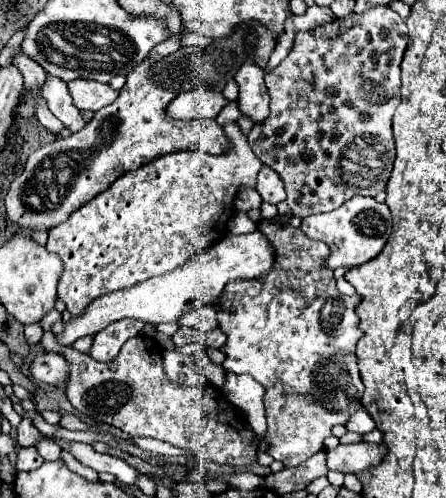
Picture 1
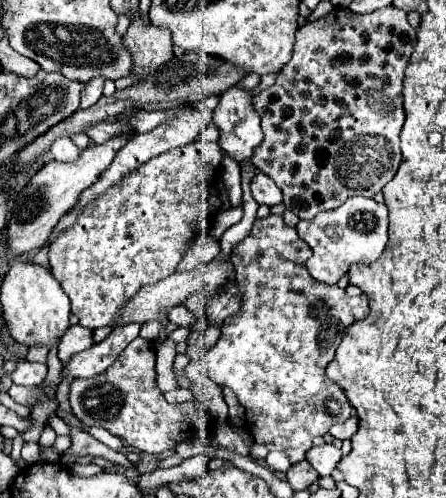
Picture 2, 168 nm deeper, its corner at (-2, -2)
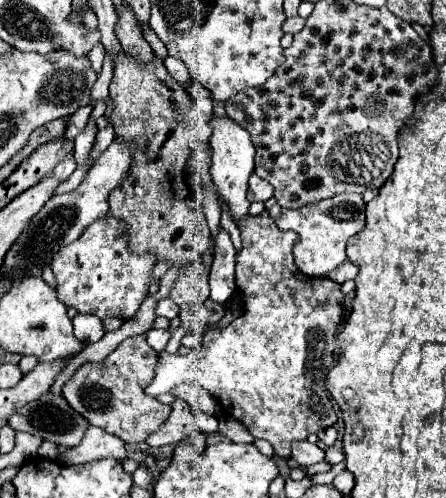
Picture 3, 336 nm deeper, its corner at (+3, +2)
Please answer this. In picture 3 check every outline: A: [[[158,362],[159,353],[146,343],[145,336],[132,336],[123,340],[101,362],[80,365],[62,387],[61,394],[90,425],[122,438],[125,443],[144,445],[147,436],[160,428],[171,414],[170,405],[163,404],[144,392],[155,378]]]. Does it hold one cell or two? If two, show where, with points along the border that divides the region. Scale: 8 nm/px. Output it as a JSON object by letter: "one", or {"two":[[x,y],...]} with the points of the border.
{"A":"one"}

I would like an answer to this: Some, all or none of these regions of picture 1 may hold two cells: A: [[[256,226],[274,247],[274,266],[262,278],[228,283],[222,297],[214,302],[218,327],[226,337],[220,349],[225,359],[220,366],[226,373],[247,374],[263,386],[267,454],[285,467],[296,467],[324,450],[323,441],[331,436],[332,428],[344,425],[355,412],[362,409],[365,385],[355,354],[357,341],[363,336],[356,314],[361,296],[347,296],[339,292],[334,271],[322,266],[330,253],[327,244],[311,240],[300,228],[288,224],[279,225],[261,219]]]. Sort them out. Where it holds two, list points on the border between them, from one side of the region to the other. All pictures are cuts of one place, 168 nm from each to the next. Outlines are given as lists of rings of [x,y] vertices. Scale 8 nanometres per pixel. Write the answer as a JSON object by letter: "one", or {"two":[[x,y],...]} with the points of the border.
{"A":"one"}

